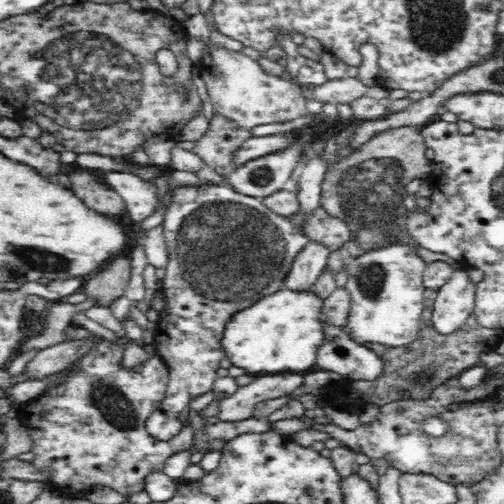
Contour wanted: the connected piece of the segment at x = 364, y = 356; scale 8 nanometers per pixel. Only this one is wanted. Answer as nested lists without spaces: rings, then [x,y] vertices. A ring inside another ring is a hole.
[[[326,324],[326,341],[318,348],[316,369],[337,372],[345,380],[374,382],[382,378],[384,363],[368,346],[360,346],[341,327]]]

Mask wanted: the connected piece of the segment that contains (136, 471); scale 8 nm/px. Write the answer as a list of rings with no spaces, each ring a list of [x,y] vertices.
[[[118,337],[116,342],[98,338],[96,348],[80,358],[80,362],[76,362],[72,368],[68,368],[65,377],[59,378],[35,400],[23,404],[24,412],[31,414],[29,418],[20,420],[30,429],[33,442],[31,452],[34,454],[32,463],[36,467],[52,469],[54,476],[49,482],[54,482],[72,495],[86,493],[97,484],[112,488],[124,496],[145,491],[148,474],[162,471],[172,454],[186,451],[194,445],[196,429],[185,410],[179,414],[181,426],[176,438],[158,441],[148,432],[146,420],[166,398],[169,372],[166,363],[157,354],[143,363],[141,372],[126,370],[123,366],[120,368],[119,362],[127,340],[128,337]]]

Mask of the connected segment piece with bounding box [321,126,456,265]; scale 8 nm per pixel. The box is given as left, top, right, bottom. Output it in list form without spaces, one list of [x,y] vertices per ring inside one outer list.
[[[413,126],[383,130],[355,149],[326,171],[321,184],[321,207],[349,226],[354,242],[364,252],[399,244],[413,248],[415,256],[427,265],[438,261],[455,265],[450,257],[420,246],[407,229],[406,185],[415,178],[427,177],[432,165],[426,159],[427,146],[422,133]]]

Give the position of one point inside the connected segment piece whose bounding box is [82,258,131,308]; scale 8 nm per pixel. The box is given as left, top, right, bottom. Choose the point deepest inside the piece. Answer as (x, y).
(110, 285)

